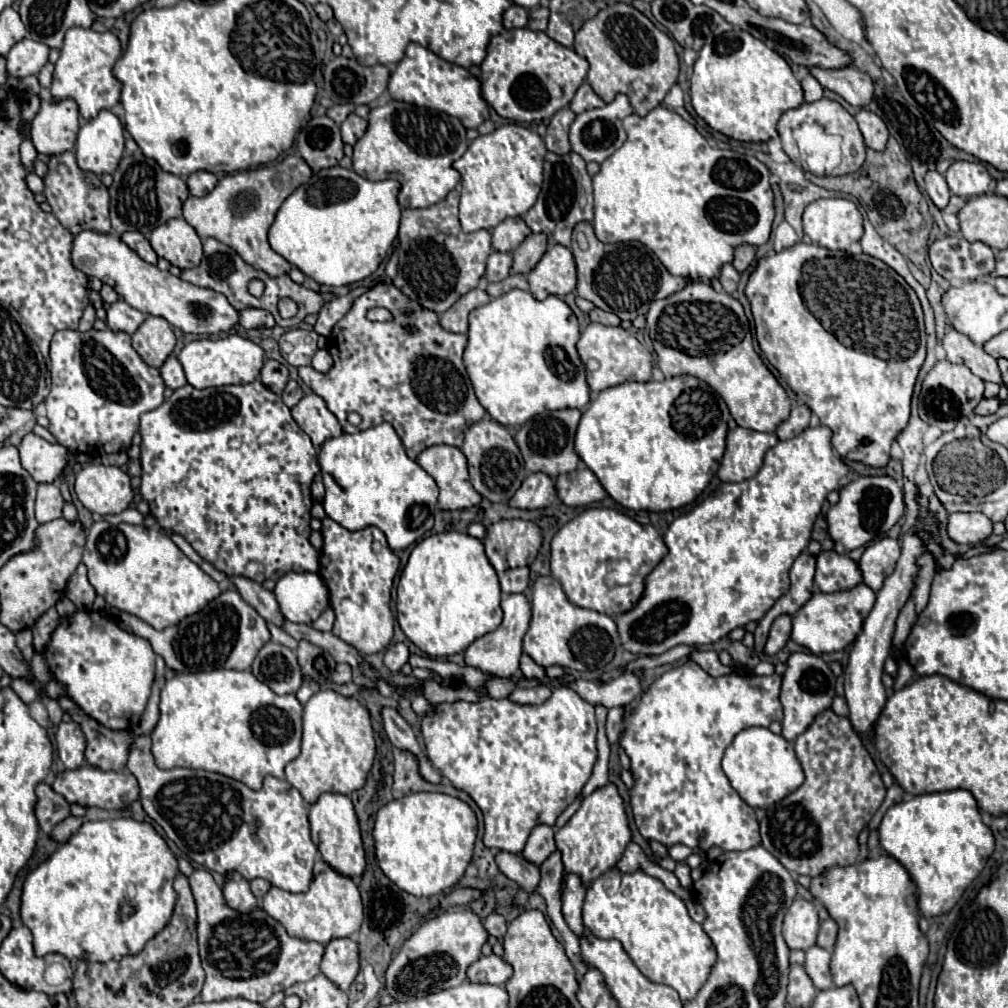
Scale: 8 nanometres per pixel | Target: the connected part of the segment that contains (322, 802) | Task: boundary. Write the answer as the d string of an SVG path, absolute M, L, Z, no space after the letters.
M326 792L314 804L310 804L308 810L310 810L308 818L312 828L312 842L318 846L322 860L328 862L332 868L336 868L340 874L352 878L360 876L366 870L366 860L364 860L364 848L362 848L358 818L354 814L352 800L346 794Z

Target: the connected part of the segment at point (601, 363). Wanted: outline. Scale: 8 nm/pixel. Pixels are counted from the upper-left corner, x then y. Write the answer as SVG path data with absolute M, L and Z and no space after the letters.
M590 324L580 340L578 340L578 354L586 366L586 380L588 386L594 394L630 382L630 380L638 380L638 382L648 382L650 378L660 381L663 379L663 373L655 364L652 371L652 356L648 352L648 348L644 344L640 344L634 336L630 336L624 328L616 326L602 326L602 324Z

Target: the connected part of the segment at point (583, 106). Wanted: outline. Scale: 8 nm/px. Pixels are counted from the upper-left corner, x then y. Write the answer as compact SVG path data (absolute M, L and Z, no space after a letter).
M584 82L584 84L578 88L576 96L574 96L572 102L570 102L570 110L576 112L576 114L580 114L580 112L584 112L584 110L590 110L590 108L600 108L600 106L604 106L602 98L596 96L596 92L590 88L588 82Z

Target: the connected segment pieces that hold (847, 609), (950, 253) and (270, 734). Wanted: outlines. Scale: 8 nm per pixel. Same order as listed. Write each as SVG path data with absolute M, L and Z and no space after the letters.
M862 582L850 590L832 594L816 592L792 618L792 640L814 654L830 654L850 646L862 630L862 622L872 610L876 594Z
M958 234L944 236L930 246L934 270L950 282L988 278L994 272L994 250L982 242L968 242Z
M210 670L176 674L162 688L160 720L152 732L152 754L158 768L194 768L218 772L240 780L252 790L262 786L264 776L284 778L284 766L300 752L302 704L294 694L278 696L262 684L250 670Z

